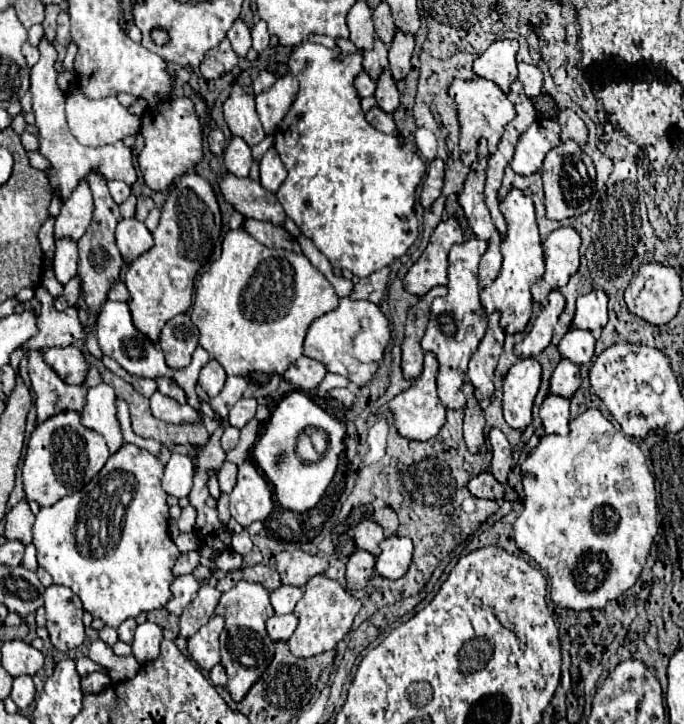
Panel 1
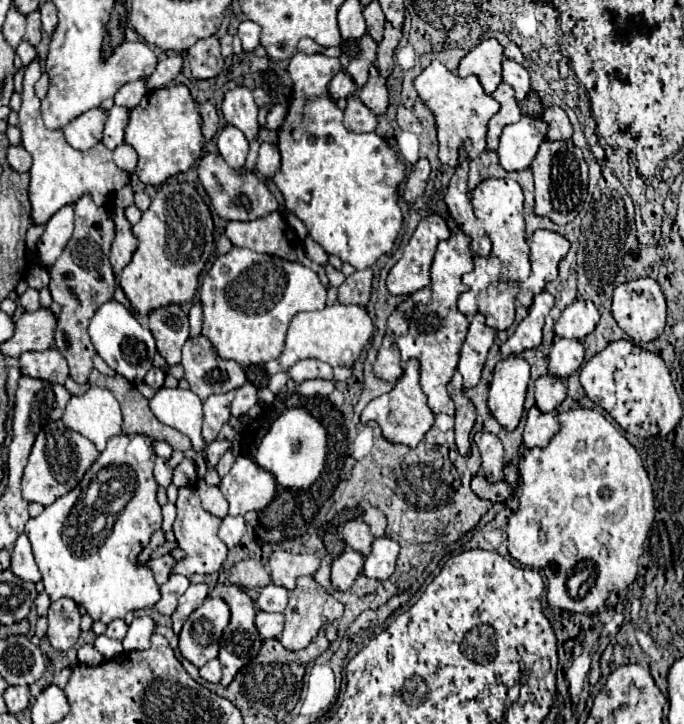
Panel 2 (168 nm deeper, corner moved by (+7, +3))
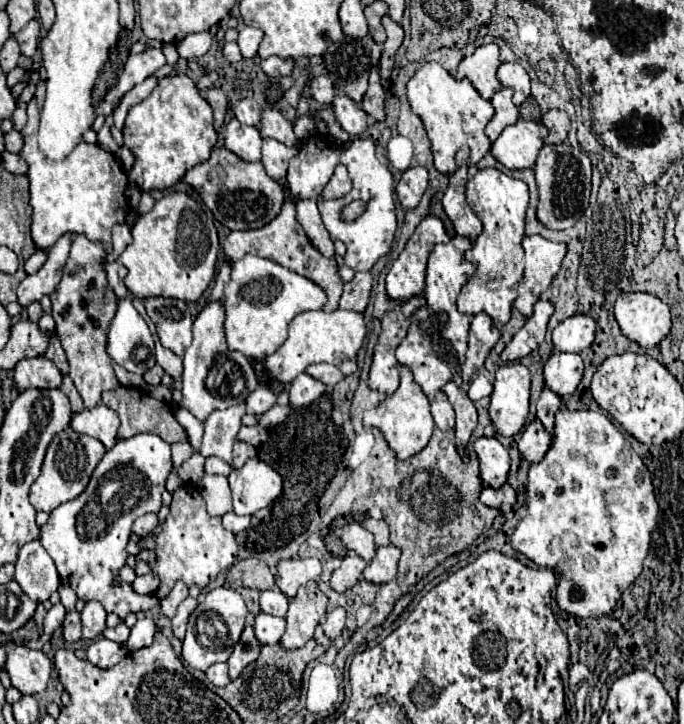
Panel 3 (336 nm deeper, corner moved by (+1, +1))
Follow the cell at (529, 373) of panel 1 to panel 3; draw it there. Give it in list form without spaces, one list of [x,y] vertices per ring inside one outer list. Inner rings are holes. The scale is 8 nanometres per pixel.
[[[512,362],[496,370],[494,392],[490,396],[488,414],[498,434],[514,436],[528,418],[530,372],[524,364]]]

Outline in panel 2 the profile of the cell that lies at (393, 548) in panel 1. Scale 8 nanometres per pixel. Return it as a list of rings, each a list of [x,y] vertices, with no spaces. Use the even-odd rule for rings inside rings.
[[[388,536],[376,538],[372,542],[372,552],[364,562],[364,574],[376,580],[388,580],[394,574],[396,558],[400,552],[400,544]]]

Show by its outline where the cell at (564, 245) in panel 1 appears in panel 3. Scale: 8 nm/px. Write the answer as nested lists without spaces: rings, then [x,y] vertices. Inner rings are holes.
[[[526,236],[522,240],[524,246],[524,278],[516,284],[516,300],[514,308],[522,316],[532,314],[532,306],[540,298],[540,294],[550,286],[552,278],[558,274],[560,264],[566,256],[566,244],[550,242],[542,236]]]

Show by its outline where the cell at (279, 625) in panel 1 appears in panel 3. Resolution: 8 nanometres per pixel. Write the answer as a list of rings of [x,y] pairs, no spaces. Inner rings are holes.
[[[260,612],[254,622],[254,632],[260,644],[278,644],[284,634],[284,628],[286,628],[284,618],[276,618],[264,612]]]

